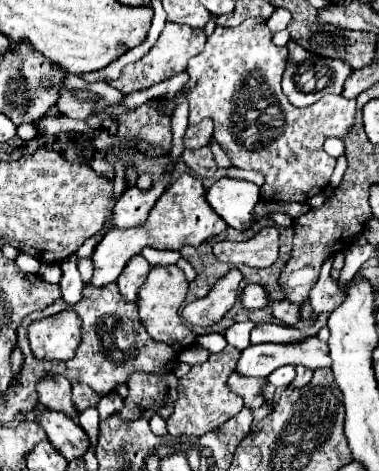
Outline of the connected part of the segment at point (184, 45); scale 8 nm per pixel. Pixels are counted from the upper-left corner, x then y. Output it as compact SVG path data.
M166 23L164 31L160 33L158 41L154 43L154 47L136 63L130 63L122 69L122 75L120 79L114 83L114 87L118 87L122 93L132 93L132 91L142 91L142 89L148 89L176 73L182 73L188 65L188 61L198 55L202 49L204 49L204 43L206 43L206 35L204 35L204 29L194 29L188 25L174 25L174 23Z

